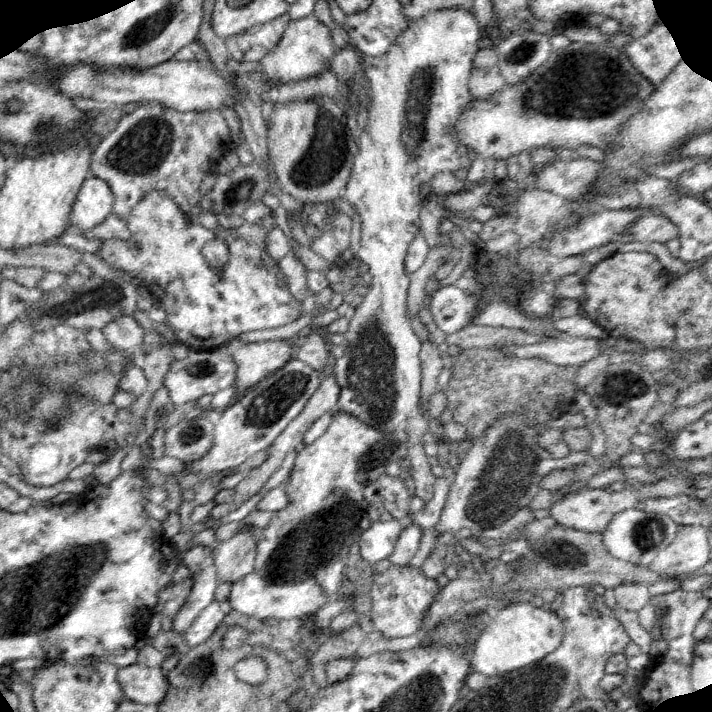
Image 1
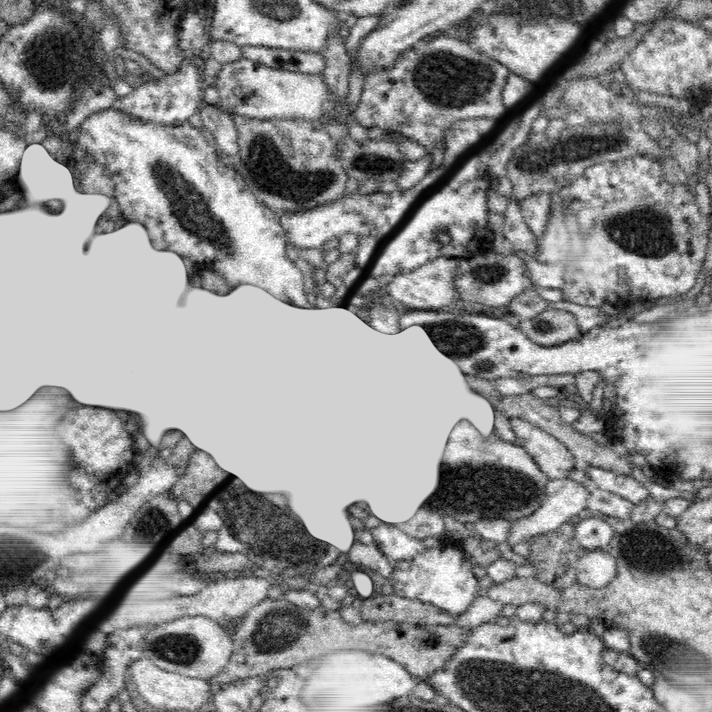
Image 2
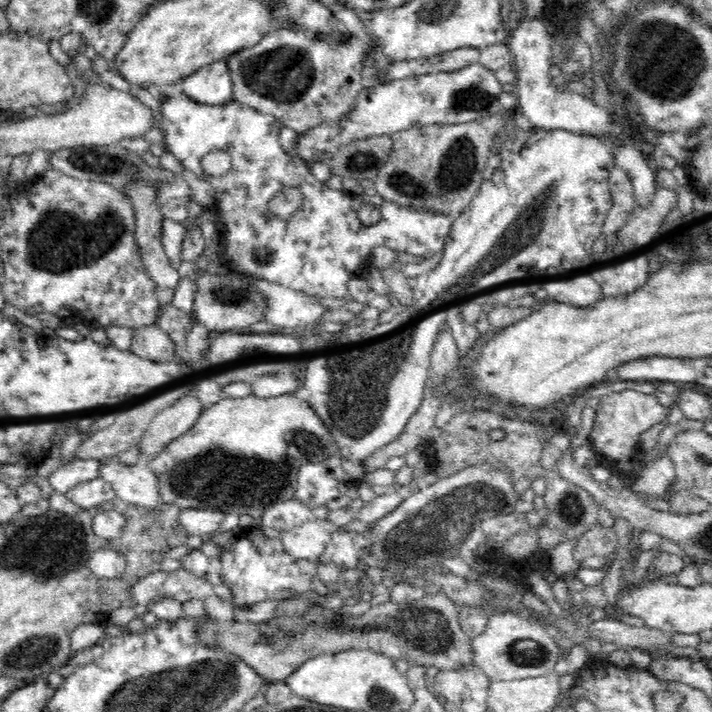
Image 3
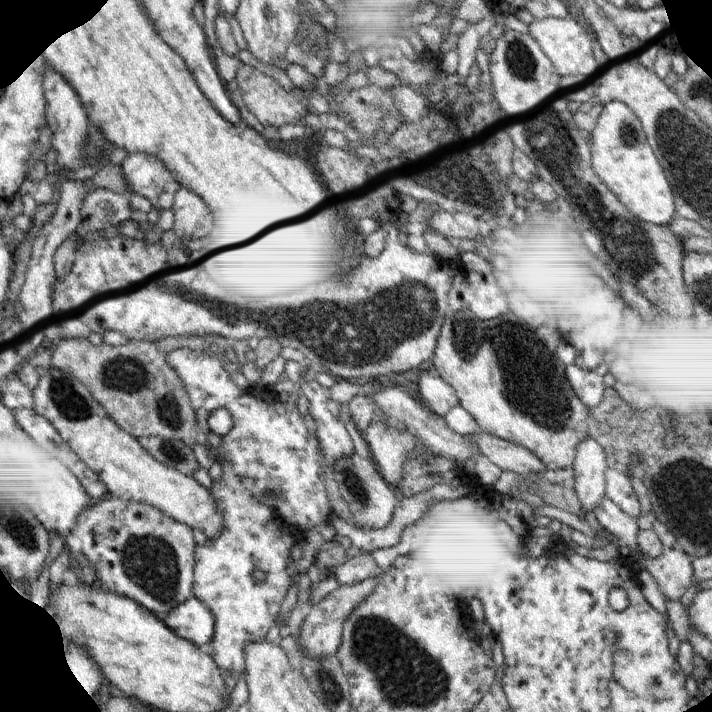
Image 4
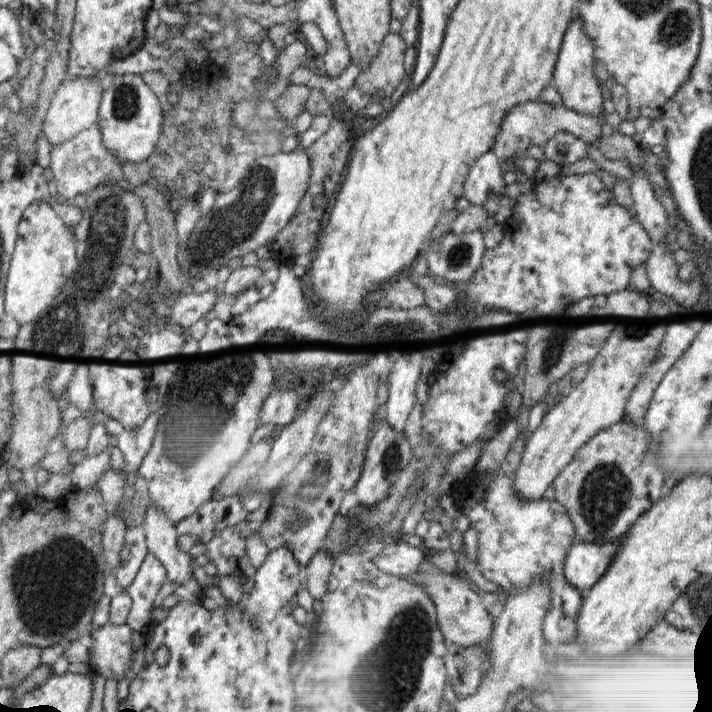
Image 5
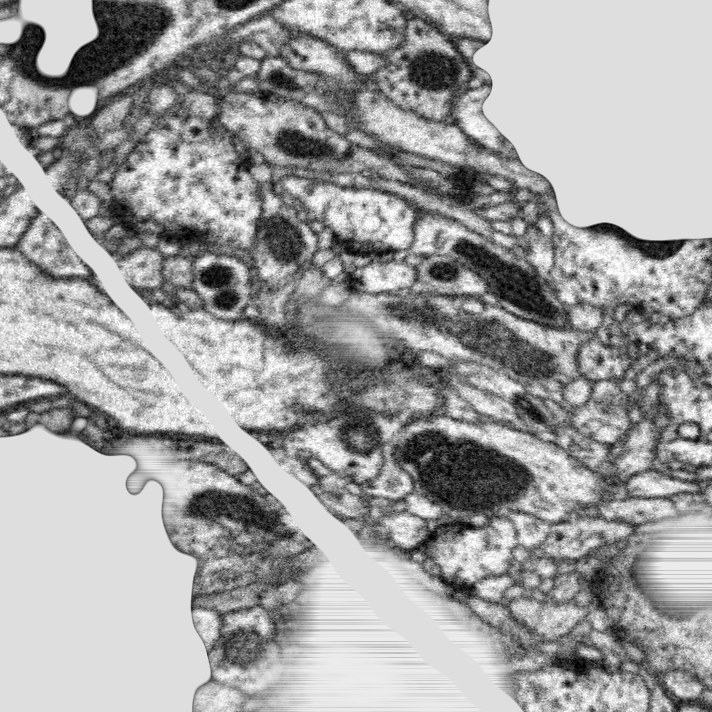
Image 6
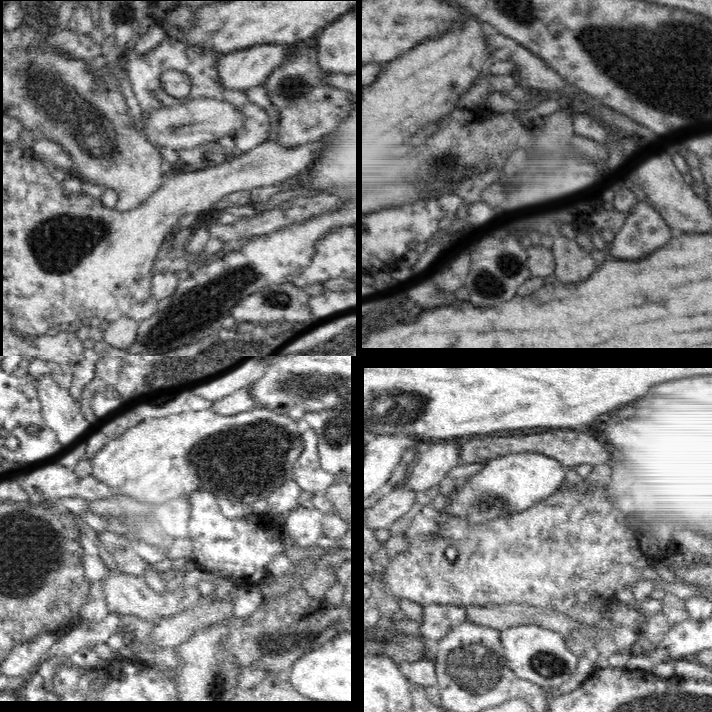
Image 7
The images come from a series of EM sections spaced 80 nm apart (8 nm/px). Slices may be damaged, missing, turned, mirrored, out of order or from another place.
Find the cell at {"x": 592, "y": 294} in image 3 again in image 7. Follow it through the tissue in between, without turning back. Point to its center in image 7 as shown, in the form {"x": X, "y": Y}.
{"x": 572, "y": 264}

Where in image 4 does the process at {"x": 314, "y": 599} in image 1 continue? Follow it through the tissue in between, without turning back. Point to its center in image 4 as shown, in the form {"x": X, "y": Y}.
{"x": 590, "y": 465}

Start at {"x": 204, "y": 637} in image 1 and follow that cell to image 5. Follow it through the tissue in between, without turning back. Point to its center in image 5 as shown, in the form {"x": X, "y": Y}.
{"x": 134, "y": 549}

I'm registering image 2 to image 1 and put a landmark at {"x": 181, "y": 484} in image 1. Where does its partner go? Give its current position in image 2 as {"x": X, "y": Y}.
{"x": 573, "y": 367}

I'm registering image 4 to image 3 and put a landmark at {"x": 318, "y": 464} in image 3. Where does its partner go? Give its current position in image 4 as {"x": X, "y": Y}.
{"x": 470, "y": 310}

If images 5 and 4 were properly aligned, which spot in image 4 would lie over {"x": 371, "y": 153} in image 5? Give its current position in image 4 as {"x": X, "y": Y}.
{"x": 293, "y": 168}

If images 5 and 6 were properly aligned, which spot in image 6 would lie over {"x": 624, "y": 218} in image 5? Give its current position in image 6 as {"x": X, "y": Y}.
{"x": 150, "y": 132}

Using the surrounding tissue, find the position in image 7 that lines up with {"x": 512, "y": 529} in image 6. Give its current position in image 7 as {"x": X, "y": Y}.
{"x": 196, "y": 516}

